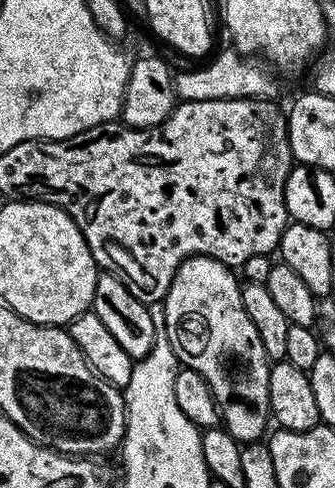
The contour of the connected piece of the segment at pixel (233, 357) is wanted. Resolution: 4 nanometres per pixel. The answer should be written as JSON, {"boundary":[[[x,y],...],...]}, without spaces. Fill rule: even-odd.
{"boundary":[[[192,255],[177,269],[169,285],[169,293],[161,306],[165,313],[167,340],[169,345],[173,345],[173,353],[183,367],[193,369],[207,382],[219,409],[222,426],[240,444],[246,445],[262,440],[268,430],[267,423],[269,424],[271,414],[269,373],[272,360],[265,353],[265,345],[261,345],[261,337],[257,337],[257,328],[253,326],[253,321],[249,321],[249,313],[245,313],[245,305],[241,301],[241,283],[237,275],[235,280],[235,275],[236,272],[221,261],[207,255]]]}

